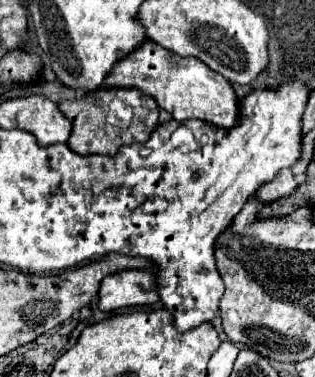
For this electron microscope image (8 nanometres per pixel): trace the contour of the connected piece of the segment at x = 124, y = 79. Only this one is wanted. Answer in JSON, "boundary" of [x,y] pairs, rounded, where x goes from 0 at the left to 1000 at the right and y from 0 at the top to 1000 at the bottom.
{"boundary":[[[467,106],[448,127],[416,138],[403,154],[365,170],[359,191],[333,212],[352,228],[441,233],[448,244],[492,260],[505,286],[530,292],[562,324],[632,313],[689,340],[740,340],[759,324],[759,271],[740,228],[689,191],[676,191],[651,164],[625,154],[575,154],[492,111]]]}

